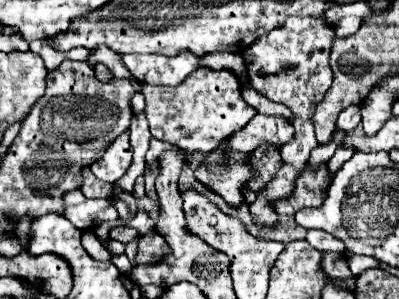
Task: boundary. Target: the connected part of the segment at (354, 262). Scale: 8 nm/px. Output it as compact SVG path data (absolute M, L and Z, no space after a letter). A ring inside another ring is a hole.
M346 255L346 261L348 261L350 271L352 271L354 277L356 275L362 275L366 269L380 267L380 263L376 259L372 259L372 257L350 257L350 255Z

